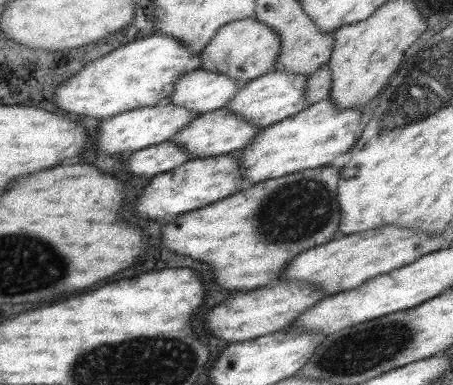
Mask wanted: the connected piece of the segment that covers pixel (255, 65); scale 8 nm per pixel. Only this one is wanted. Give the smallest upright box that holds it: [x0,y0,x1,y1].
[200,16,279,85]

